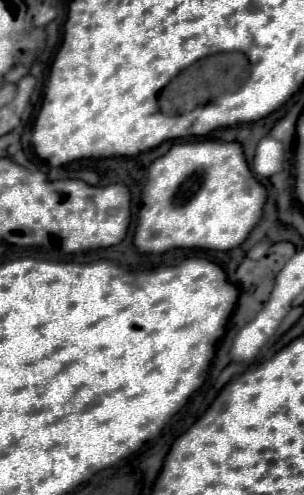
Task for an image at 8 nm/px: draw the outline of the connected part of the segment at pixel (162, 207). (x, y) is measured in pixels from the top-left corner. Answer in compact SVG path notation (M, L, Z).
M201 141L175 143L167 155L151 163L141 193L141 209L133 233L133 245L139 253L165 253L169 249L213 249L229 251L239 247L255 223L261 219L265 205L265 189L257 183L247 167L239 143Z

